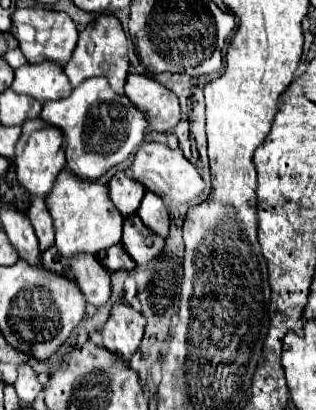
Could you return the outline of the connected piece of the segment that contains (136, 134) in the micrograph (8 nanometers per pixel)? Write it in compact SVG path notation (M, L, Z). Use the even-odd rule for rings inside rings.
M91 77L73 89L67 99L43 103L41 119L63 133L67 141L67 167L85 179L97 179L129 159L141 147L147 131L145 115L125 95L111 91L107 77Z

